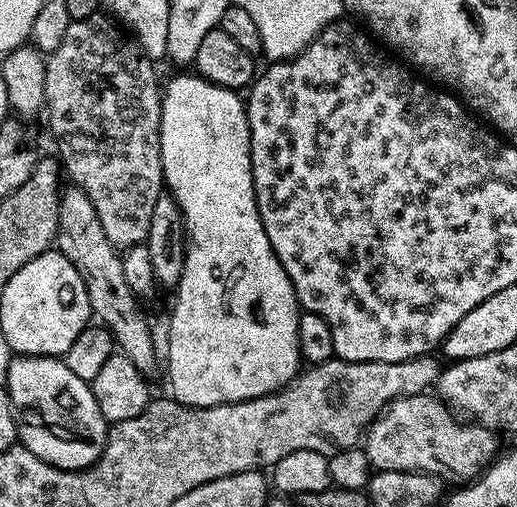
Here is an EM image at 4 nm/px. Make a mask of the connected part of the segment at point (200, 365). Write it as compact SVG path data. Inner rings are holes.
M196 74L173 76L169 85L164 85L161 94L161 161L165 175L165 188L181 211L181 220L185 223L185 261L183 274L175 286L177 297L173 300L173 313L169 316L169 388L172 399L189 408L210 408L220 404L238 404L244 400L254 400L293 382L302 371L301 347L299 346L299 318L301 312L297 295L293 289L287 270L276 257L267 231L260 220L253 185L253 167L251 166L251 138L249 137L249 115L245 112L246 101L241 100L236 91L212 84Z

